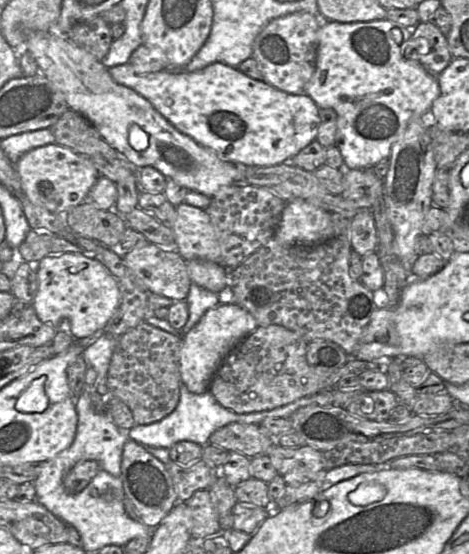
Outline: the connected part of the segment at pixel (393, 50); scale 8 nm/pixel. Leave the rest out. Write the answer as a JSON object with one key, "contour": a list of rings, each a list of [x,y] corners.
{"contour":[[[389,19],[374,20],[368,22],[349,22],[341,23],[336,21],[327,21],[320,25],[318,30],[318,48],[316,69],[307,83],[305,94],[311,97],[319,108],[331,108],[337,114],[337,134],[336,147],[343,157],[343,166],[345,169],[363,169],[376,165],[383,158],[388,158],[392,145],[404,133],[408,123],[412,118],[422,117],[423,114],[431,110],[433,101],[438,96],[439,86],[436,77],[429,74],[417,60],[406,56],[407,42],[412,36],[413,28],[406,28]]]}

